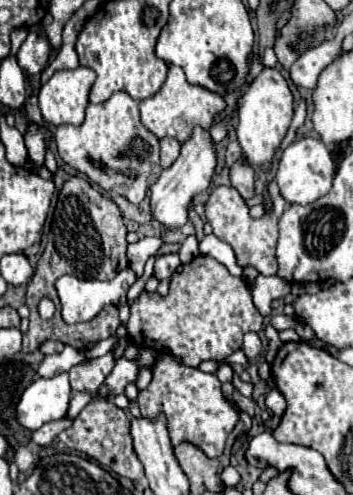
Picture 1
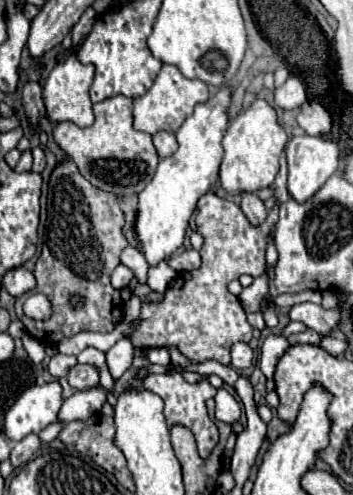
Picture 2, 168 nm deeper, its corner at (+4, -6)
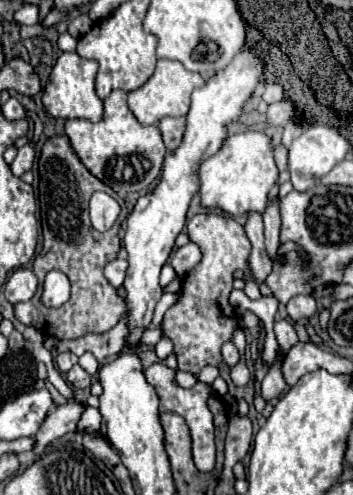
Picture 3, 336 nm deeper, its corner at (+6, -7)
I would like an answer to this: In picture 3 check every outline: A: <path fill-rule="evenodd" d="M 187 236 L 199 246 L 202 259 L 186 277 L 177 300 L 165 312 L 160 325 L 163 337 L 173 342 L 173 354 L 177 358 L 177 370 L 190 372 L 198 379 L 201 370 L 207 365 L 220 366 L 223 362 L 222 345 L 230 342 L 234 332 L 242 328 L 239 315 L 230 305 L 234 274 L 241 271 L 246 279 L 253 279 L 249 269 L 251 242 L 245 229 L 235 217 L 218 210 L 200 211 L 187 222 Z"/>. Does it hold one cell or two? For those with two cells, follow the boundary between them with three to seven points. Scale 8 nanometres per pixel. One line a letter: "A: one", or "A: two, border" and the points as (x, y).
A: one

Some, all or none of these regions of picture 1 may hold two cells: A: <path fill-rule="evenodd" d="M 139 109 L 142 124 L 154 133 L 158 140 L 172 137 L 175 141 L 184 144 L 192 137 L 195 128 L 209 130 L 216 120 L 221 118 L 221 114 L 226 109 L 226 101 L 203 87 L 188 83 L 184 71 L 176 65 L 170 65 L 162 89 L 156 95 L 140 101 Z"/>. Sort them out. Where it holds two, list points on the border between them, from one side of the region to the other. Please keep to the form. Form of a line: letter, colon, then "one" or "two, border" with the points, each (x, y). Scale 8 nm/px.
A: one

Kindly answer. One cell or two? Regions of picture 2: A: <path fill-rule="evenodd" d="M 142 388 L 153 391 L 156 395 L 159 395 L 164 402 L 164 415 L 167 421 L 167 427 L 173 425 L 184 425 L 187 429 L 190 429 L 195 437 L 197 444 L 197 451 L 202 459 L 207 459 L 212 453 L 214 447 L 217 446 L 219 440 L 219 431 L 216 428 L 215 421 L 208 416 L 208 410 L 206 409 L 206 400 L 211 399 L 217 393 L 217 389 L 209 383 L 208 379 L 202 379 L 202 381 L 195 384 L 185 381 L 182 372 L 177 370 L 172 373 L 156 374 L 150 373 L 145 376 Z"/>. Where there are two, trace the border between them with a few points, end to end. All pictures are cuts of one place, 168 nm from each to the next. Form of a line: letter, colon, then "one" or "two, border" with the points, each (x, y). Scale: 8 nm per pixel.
A: one

